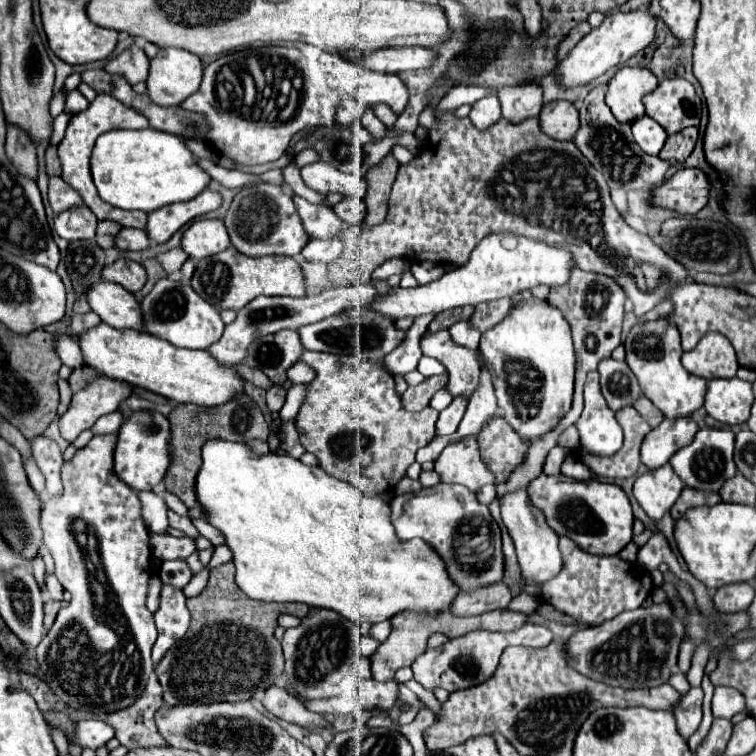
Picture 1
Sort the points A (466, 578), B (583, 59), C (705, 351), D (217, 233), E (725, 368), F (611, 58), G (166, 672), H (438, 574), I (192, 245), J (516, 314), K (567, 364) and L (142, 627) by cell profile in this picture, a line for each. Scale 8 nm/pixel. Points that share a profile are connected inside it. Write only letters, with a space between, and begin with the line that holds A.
A
B F
C E
D I
G
H
J K
L

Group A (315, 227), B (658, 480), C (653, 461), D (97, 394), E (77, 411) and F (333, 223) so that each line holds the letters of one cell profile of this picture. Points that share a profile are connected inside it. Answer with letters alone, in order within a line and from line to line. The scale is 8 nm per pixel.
A F
B
C
D E

